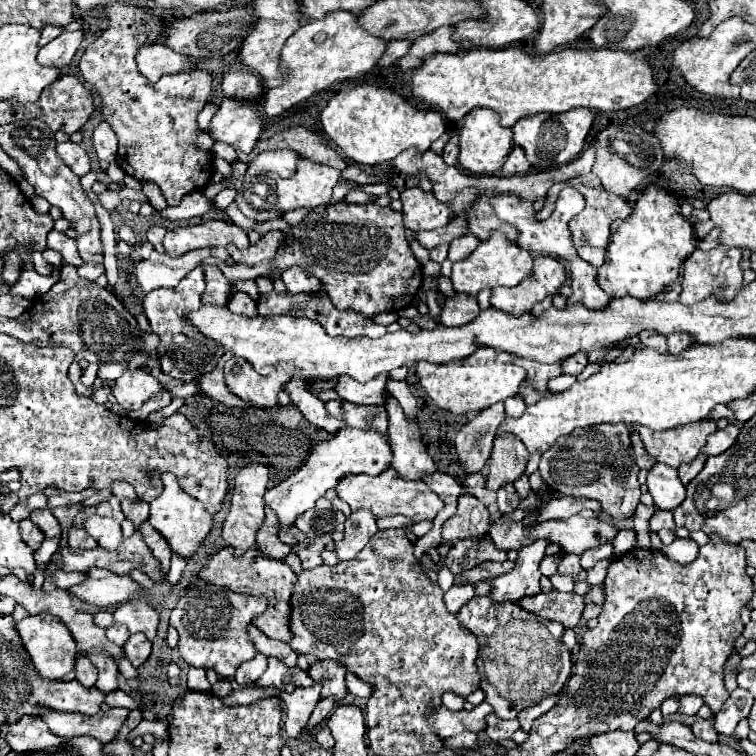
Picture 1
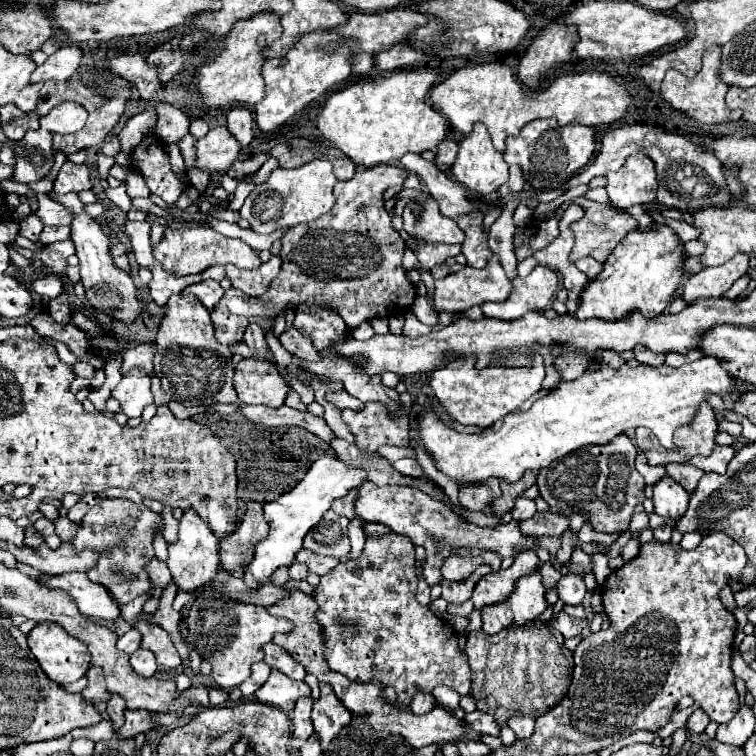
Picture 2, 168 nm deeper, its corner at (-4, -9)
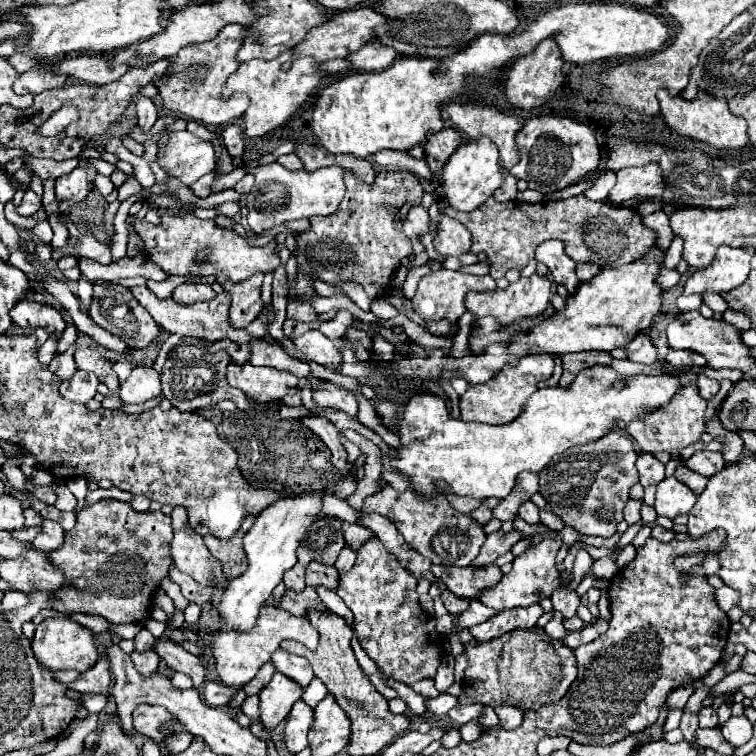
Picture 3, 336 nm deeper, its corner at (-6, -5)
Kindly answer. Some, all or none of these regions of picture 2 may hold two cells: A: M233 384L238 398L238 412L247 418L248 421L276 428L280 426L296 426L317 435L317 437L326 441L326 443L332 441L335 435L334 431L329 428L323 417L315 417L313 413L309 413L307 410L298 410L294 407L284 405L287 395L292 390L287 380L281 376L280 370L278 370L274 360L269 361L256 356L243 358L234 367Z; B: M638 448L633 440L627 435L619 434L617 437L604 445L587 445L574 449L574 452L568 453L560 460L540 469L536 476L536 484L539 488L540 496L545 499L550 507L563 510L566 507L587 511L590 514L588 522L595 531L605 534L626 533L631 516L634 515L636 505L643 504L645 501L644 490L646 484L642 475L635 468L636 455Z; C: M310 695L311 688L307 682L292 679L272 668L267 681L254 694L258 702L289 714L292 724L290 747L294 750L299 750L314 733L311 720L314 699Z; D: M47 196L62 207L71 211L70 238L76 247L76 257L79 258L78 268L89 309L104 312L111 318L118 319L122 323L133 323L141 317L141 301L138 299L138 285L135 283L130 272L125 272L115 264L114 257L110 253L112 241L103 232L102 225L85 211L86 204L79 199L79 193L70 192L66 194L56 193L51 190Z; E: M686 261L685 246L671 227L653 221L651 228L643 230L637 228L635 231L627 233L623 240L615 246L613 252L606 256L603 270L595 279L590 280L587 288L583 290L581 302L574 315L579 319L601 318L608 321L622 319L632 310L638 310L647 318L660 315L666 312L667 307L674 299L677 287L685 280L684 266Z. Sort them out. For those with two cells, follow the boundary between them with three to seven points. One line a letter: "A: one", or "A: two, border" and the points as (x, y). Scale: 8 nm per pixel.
A: two, border (238, 402), (274, 407), (283, 404)
B: one
C: two, border (309, 696), (301, 696), (294, 703), (289, 715)
D: one
E: one

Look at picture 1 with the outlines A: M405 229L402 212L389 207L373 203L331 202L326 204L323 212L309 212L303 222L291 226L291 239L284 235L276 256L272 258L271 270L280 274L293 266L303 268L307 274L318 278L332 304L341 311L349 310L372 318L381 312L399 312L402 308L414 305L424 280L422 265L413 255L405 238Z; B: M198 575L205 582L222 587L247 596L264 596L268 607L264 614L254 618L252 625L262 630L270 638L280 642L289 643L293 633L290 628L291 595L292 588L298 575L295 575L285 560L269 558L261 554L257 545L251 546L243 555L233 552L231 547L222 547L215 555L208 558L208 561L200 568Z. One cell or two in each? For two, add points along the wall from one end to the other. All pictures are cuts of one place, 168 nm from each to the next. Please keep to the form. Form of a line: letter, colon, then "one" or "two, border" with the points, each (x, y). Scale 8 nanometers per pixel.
A: one
B: one

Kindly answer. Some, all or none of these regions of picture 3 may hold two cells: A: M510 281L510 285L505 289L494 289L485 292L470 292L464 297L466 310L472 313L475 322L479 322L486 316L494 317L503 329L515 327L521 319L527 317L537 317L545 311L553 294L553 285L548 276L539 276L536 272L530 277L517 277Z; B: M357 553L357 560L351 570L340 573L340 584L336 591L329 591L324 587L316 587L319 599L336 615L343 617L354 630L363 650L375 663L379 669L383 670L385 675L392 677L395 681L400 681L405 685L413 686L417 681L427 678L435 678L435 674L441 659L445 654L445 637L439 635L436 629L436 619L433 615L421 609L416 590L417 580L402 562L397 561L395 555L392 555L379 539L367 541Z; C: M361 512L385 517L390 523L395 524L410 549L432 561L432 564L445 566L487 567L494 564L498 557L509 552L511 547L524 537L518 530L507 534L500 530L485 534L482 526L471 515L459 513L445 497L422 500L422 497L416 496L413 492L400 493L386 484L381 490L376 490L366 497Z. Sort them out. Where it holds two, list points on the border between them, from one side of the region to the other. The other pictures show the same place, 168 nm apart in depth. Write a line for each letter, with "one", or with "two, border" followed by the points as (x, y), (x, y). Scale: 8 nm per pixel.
A: one
B: two, border (336, 591), (336, 594), (352, 612), (352, 628)
C: two, border (486, 534), (478, 553), (468, 566)

